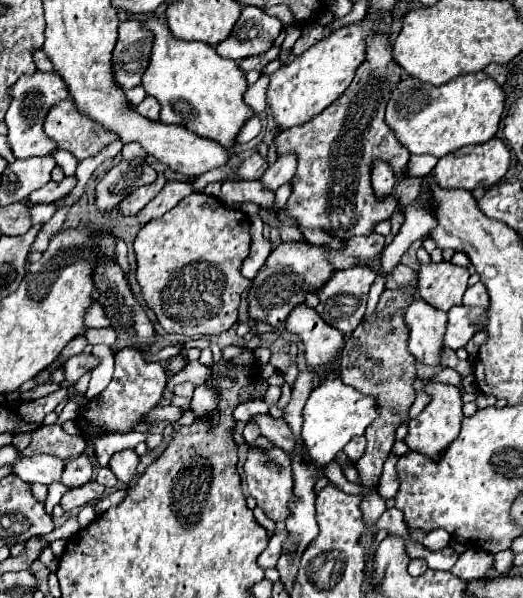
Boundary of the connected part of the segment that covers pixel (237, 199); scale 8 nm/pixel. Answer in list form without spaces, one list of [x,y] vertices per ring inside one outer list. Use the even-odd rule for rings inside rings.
[[[227,180],[221,184],[221,192],[219,192],[219,200],[225,202],[227,206],[235,206],[241,202],[255,202],[263,208],[269,208],[273,204],[275,194],[271,190],[265,190],[261,186],[261,182],[235,182],[235,180]]]

